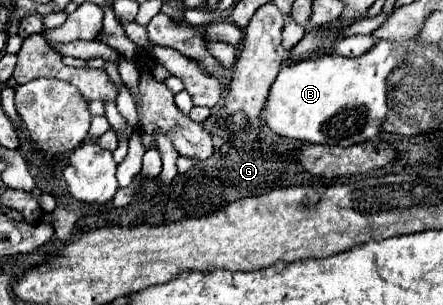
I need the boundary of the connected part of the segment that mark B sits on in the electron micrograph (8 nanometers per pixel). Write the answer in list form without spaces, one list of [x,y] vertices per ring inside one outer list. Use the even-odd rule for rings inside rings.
[[[381,40],[357,58],[339,54],[301,60],[281,68],[267,104],[265,124],[279,136],[311,144],[353,146],[373,140],[387,116],[387,78],[403,64],[409,48]]]

